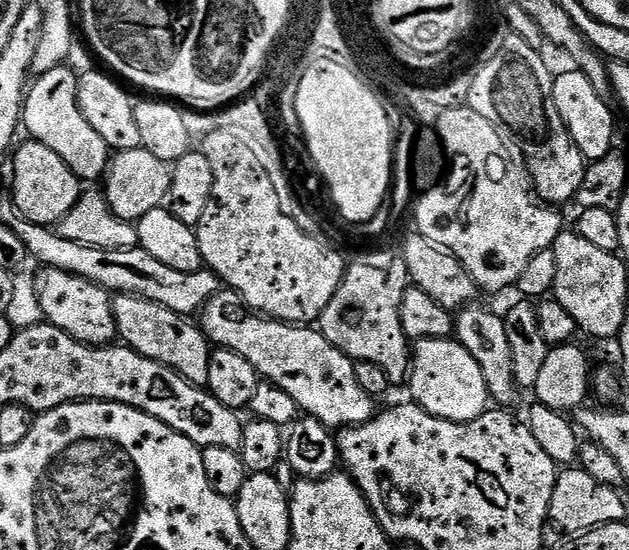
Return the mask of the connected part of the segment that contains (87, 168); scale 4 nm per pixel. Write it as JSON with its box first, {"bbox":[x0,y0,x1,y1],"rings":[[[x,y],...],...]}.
{"bbox":[23,66,110,182],"rings":[[[61,66],[41,72],[31,81],[24,98],[23,127],[37,144],[45,144],[82,182],[88,180],[99,181],[108,170],[110,149],[106,142],[102,142],[102,134],[86,122],[82,110],[78,106],[76,82],[78,76],[71,72],[68,66]]]}

